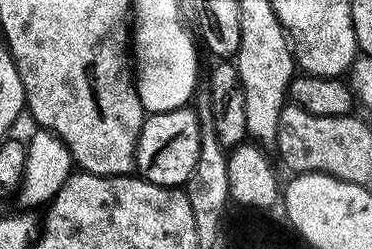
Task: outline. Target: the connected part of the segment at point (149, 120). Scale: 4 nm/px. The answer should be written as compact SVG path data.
M192 106L171 109L170 112L146 114L145 124L137 138L135 171L140 178L160 187L184 188L199 161L201 125L198 112Z

